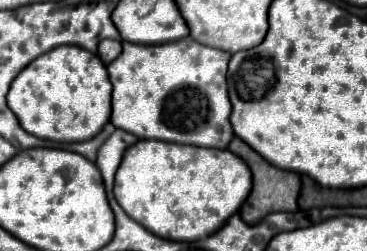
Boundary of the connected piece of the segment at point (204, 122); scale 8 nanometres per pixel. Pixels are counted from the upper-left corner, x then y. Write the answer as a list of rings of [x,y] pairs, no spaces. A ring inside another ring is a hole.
[[[192,37],[162,45],[122,41],[122,53],[108,65],[112,81],[112,125],[138,139],[226,149],[234,139],[226,69],[232,55],[196,43]]]

